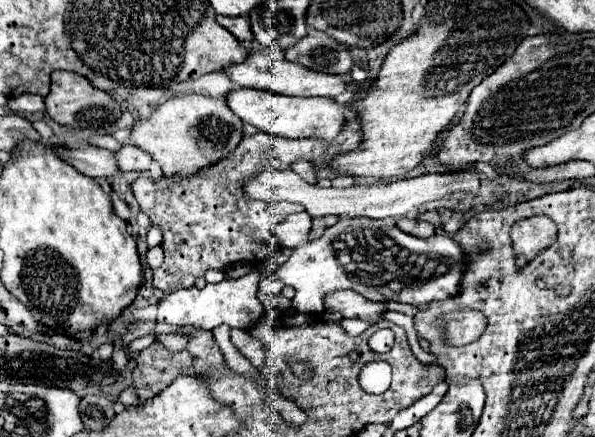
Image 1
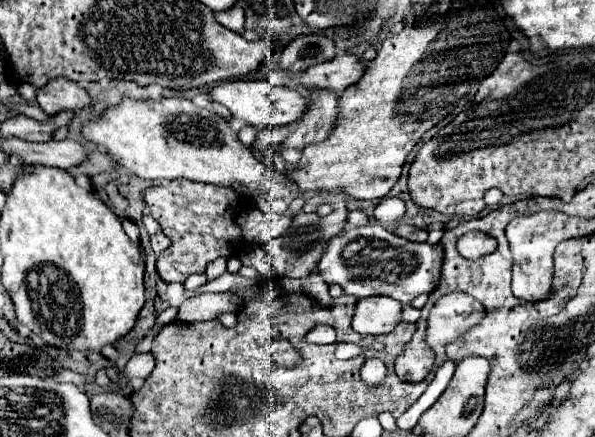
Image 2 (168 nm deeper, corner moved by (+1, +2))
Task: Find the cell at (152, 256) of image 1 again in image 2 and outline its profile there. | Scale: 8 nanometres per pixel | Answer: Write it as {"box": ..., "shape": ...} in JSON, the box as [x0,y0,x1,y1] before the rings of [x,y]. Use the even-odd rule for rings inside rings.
{"box":[151,232,171,256],"shape":[[[157,232],[157,234],[153,234],[153,236],[151,236],[151,246],[153,246],[155,256],[159,256],[165,248],[169,248],[169,246],[171,246],[171,240],[169,240],[163,232]]]}

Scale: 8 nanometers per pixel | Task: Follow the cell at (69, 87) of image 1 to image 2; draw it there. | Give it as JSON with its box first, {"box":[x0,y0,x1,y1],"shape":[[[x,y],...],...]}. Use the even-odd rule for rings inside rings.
{"box":[37,78,89,116],"shape":[[[55,78],[37,90],[37,104],[45,114],[53,116],[61,110],[79,110],[89,106],[89,94],[71,80]]]}

